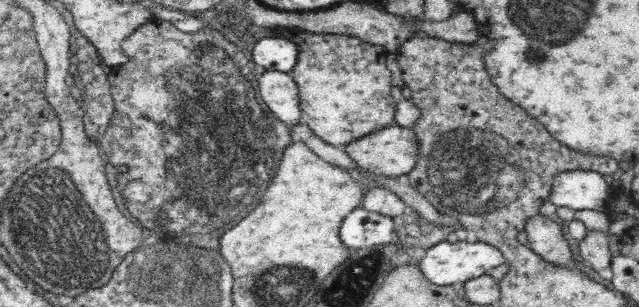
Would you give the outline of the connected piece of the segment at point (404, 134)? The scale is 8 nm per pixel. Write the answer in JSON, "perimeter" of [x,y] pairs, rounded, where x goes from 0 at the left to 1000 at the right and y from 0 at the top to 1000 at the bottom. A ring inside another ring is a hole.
{"perimeter":[[[618,401],[573,440],[570,453],[556,453],[551,466],[543,466],[540,485],[562,550],[599,580],[634,583],[656,515],[653,446],[646,417],[624,414]]]}

